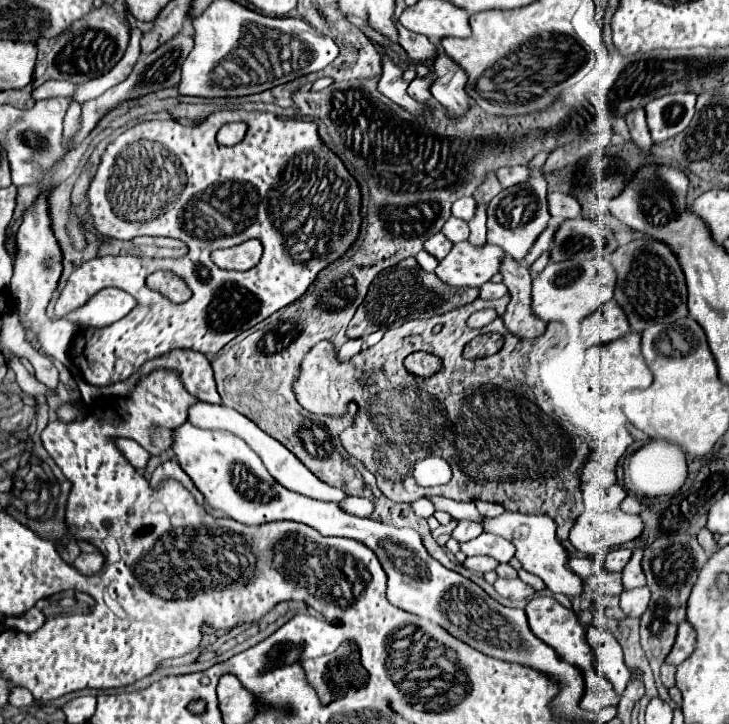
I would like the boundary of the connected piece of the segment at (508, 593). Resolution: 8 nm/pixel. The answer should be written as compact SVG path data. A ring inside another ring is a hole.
M497 578L493 588L497 590L499 596L509 598L509 600L523 600L523 598L529 598L529 596L535 594L535 590L529 584L525 584L523 580L519 580L519 578L515 578L515 580Z

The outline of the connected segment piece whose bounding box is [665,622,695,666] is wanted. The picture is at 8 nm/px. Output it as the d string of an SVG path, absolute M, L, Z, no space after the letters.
M681 622L679 630L677 630L677 642L673 644L673 650L669 652L669 658L665 658L667 664L681 664L691 652L693 652L693 644L695 644L695 632L687 622Z

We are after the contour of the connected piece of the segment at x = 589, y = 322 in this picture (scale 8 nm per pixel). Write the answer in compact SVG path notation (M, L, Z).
M609 300L603 306L599 306L579 326L579 336L585 346L607 344L629 332L631 328L629 328L627 316L615 300Z

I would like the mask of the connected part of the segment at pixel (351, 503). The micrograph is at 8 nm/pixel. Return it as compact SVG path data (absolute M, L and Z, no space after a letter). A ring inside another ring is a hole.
M347 498L345 502L341 502L341 506L345 508L345 512L349 514L357 514L357 516L371 516L375 512L375 504L371 500L365 498Z

